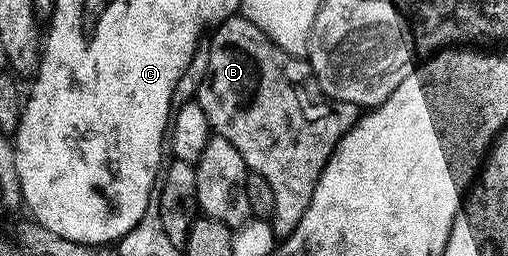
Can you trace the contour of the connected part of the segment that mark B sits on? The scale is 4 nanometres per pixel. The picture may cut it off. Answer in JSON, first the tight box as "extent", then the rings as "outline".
{"extent":[196,17,360,237],"outline":[[[234,17],[225,25],[219,26],[215,31],[218,32],[215,33],[214,40],[209,40],[208,43],[208,69],[204,73],[204,77],[198,86],[196,96],[197,103],[203,107],[213,134],[223,135],[228,141],[232,141],[232,145],[236,145],[240,157],[246,162],[247,168],[256,173],[260,173],[260,177],[264,177],[264,181],[268,181],[268,185],[272,189],[272,194],[276,196],[274,216],[268,221],[270,226],[274,229],[275,236],[285,237],[291,235],[296,229],[300,217],[304,217],[304,209],[308,209],[308,201],[312,201],[312,193],[320,181],[320,173],[325,169],[327,161],[332,157],[335,146],[341,141],[343,135],[348,134],[348,132],[358,124],[360,108],[354,103],[345,103],[344,101],[331,99],[329,95],[325,95],[321,85],[318,83],[318,78],[316,78],[313,71],[310,70],[309,62],[307,62],[305,58],[288,53],[283,47],[272,42],[272,40],[262,32],[261,26],[259,26],[255,20],[245,17]]]}

